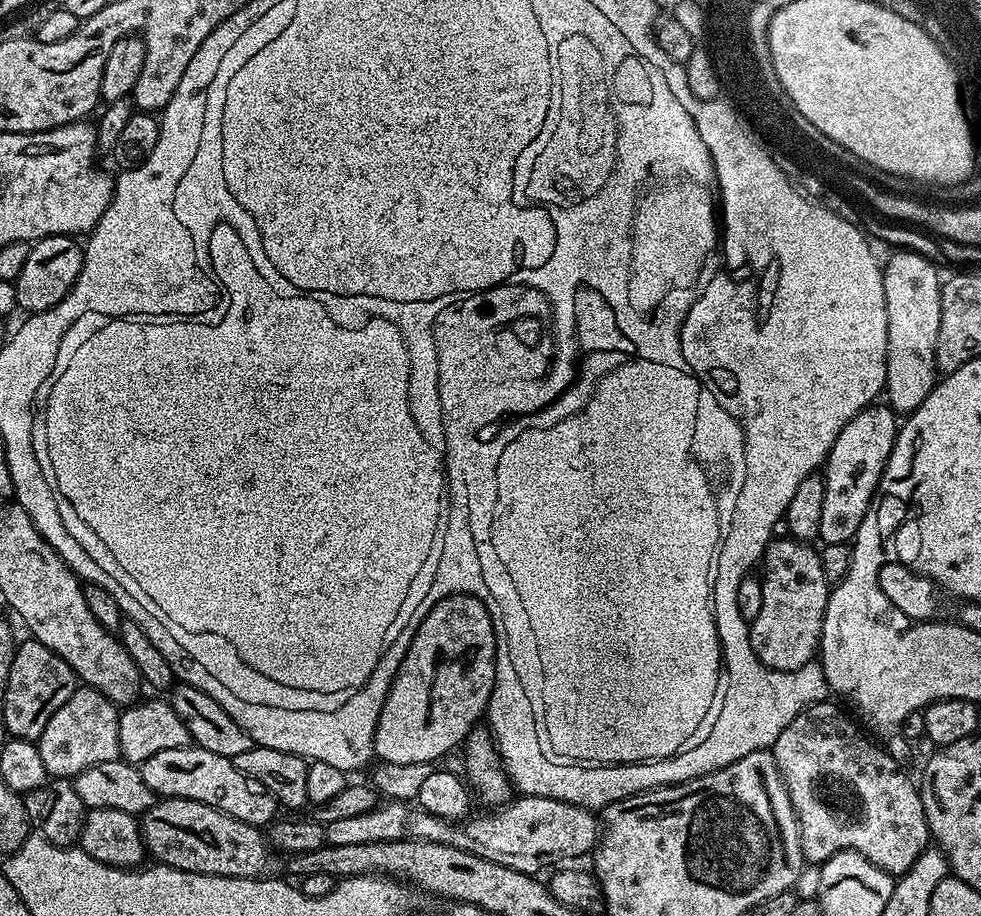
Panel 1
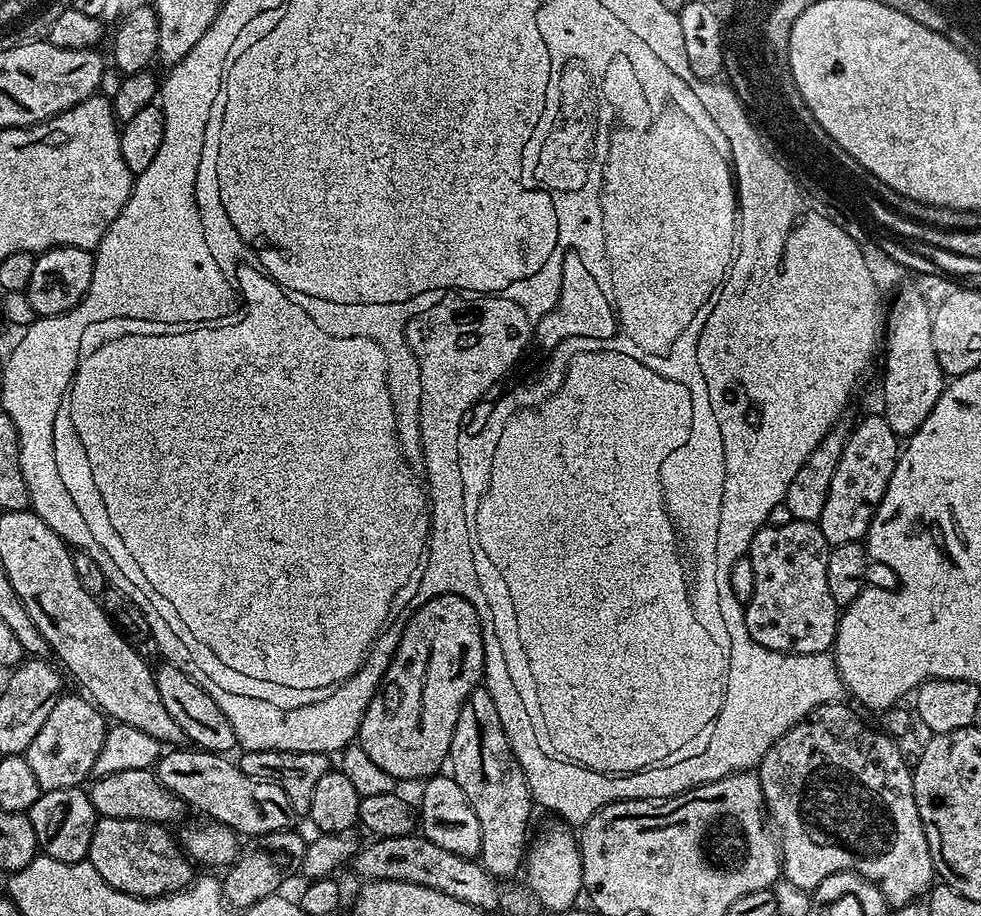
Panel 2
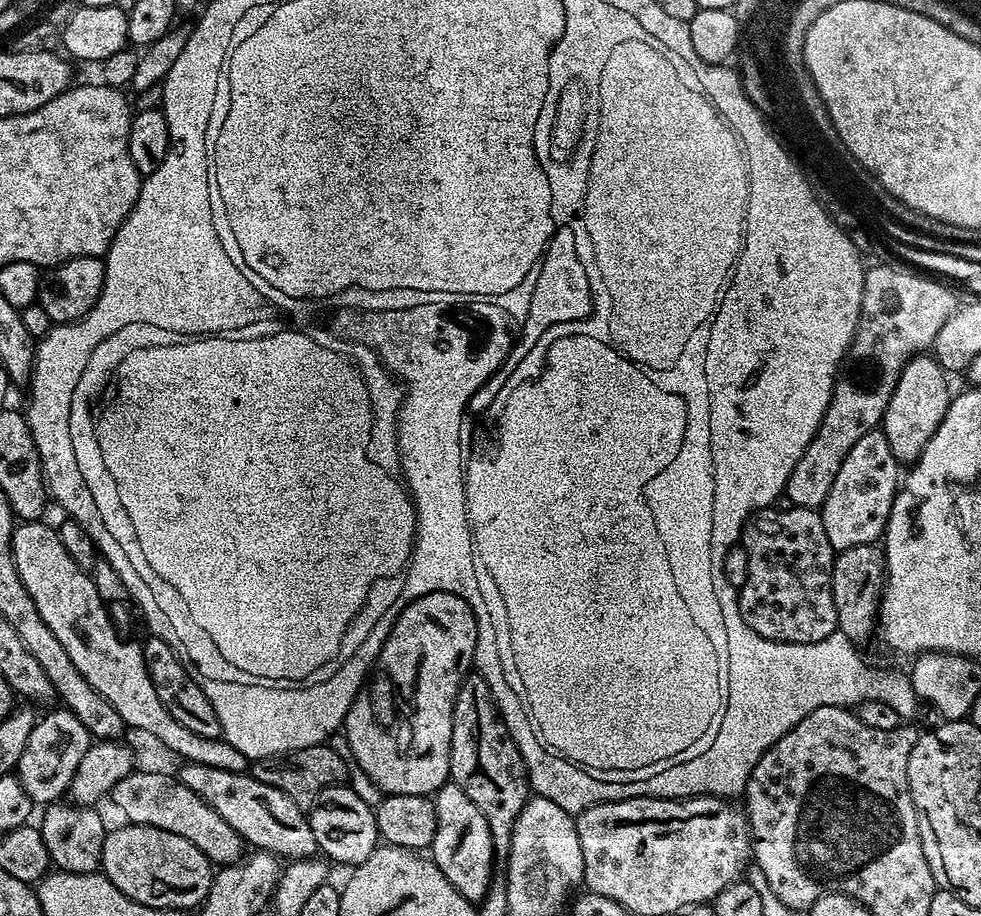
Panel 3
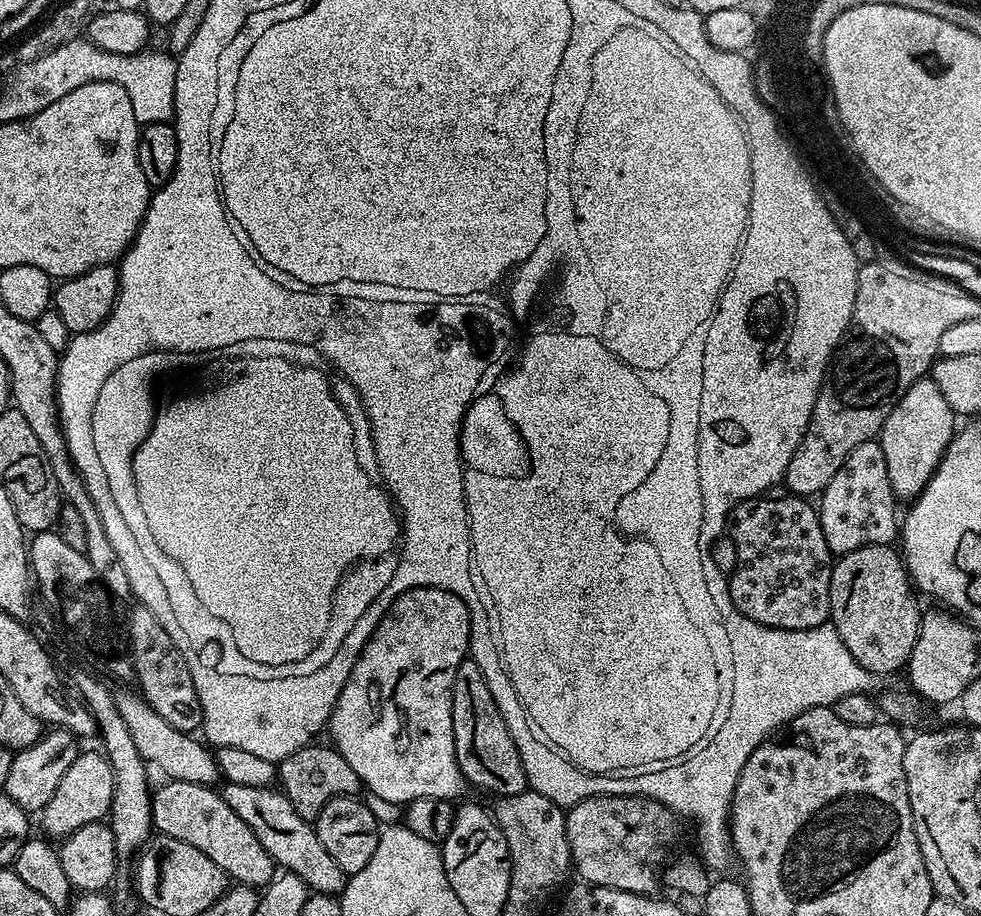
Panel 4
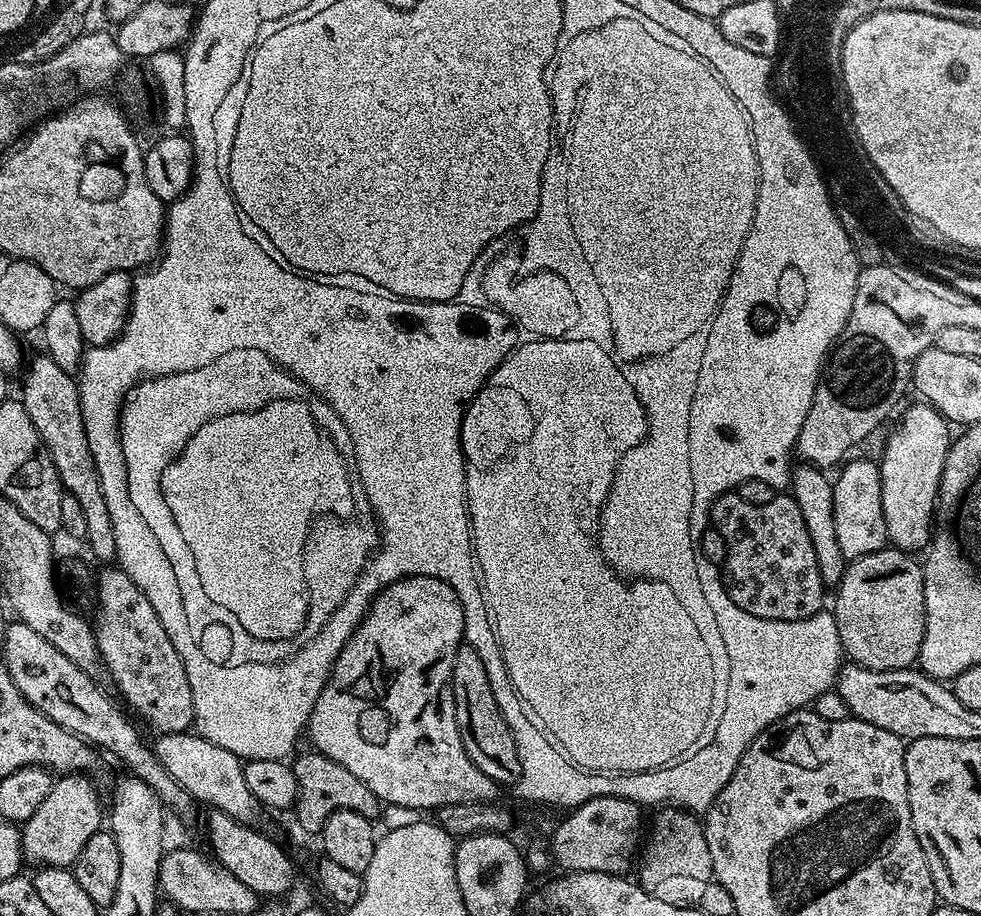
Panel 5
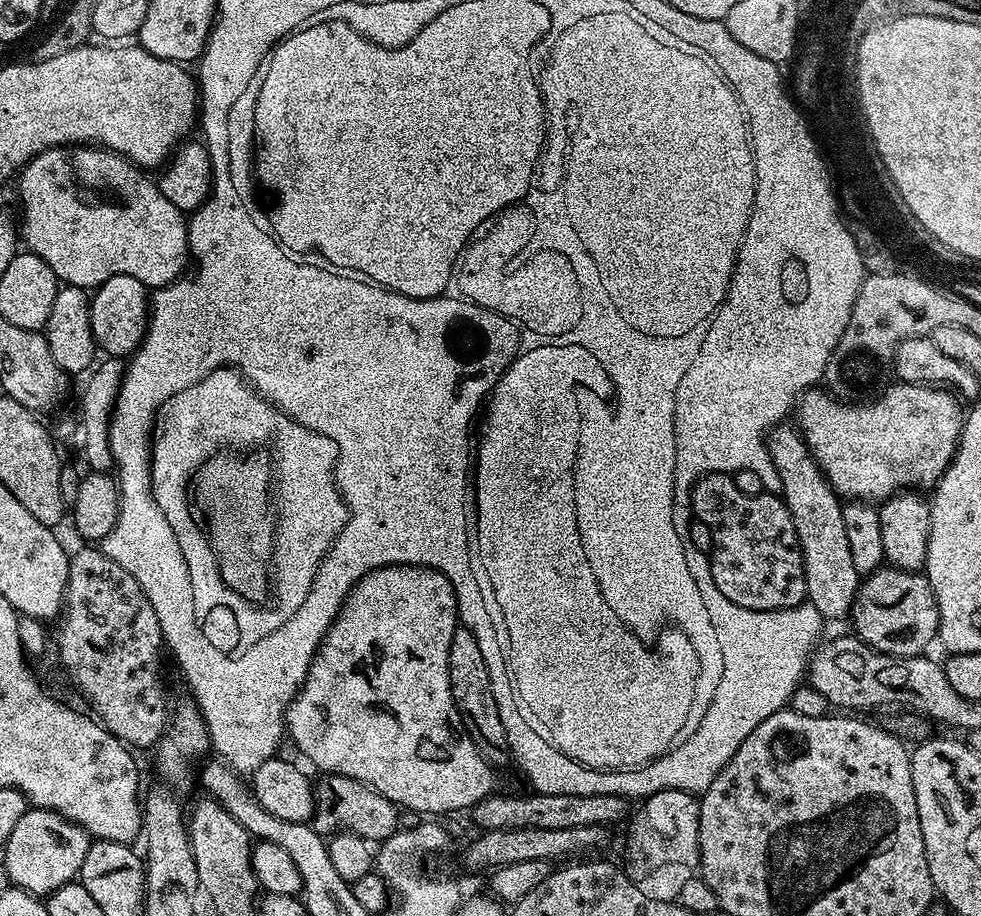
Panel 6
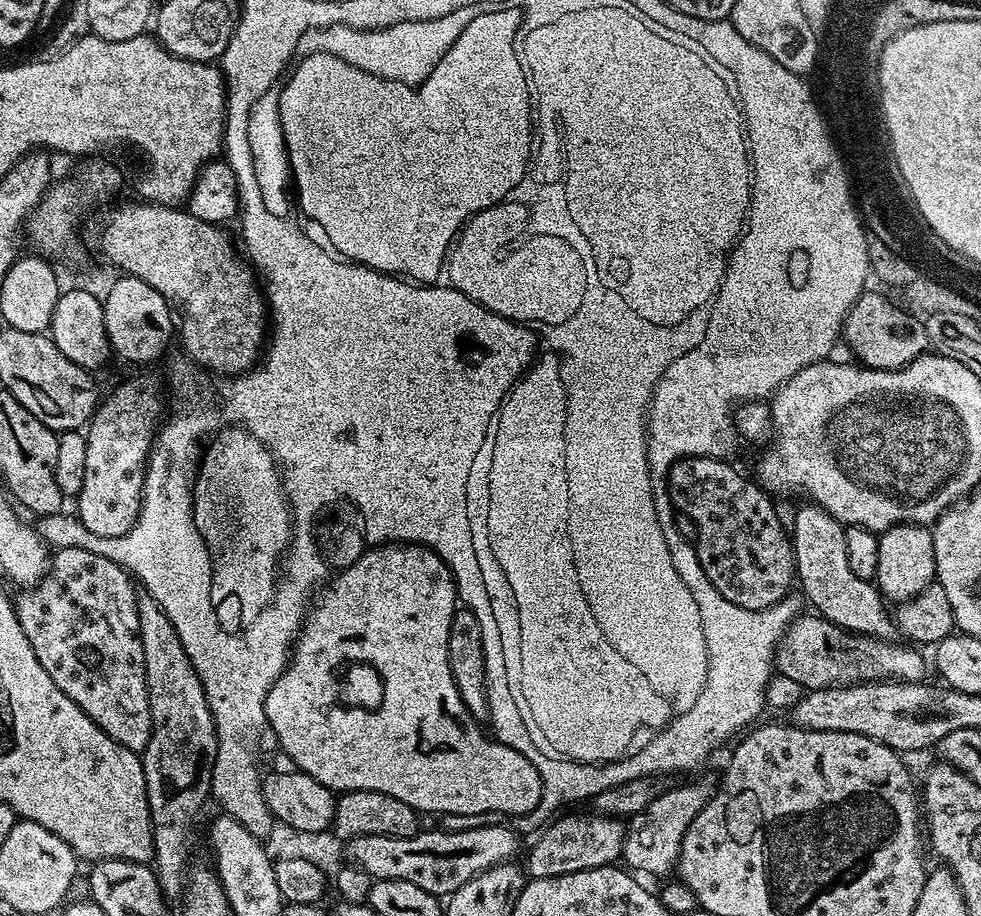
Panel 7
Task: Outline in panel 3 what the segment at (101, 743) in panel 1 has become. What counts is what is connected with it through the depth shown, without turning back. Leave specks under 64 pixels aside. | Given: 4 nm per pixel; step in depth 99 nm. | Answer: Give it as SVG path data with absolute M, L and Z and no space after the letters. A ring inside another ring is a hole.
M63 706L57 709L57 712L48 712L45 716L43 713L37 719L14 773L36 806L55 804L63 797L60 796L63 792L65 795L71 789L78 762L82 762L82 754L86 754L86 750L94 743L86 726L82 726L82 722L78 722L72 712Z

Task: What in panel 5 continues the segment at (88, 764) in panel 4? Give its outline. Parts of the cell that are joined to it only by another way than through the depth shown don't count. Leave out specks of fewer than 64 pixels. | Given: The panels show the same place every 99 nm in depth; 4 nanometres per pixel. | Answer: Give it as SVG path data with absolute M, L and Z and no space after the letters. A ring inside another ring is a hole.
M64 774L53 783L50 794L46 794L46 802L30 814L30 818L22 826L20 837L24 847L24 859L29 865L43 866L46 868L67 868L71 869L75 865L78 854L82 854L82 846L94 838L96 832L101 831L103 822L106 820L106 812L100 809L100 796L96 793L94 785L88 781L89 777L84 774Z

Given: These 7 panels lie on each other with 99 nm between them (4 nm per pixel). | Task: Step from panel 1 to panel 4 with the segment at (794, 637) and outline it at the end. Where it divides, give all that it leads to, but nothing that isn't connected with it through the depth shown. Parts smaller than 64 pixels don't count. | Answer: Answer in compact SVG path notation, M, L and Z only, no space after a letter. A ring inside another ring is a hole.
M791 494L783 495L773 500L743 500L732 508L726 532L737 546L737 568L727 577L728 589L734 606L746 618L767 628L806 630L829 619L830 578L834 557L826 546L826 534L822 534L819 511L813 505L811 508L807 499Z

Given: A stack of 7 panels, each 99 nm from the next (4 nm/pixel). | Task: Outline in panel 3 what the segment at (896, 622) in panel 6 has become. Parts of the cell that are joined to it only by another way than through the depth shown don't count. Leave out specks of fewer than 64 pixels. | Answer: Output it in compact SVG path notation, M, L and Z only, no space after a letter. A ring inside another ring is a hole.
M876 544L850 546L850 550L835 553L832 561L832 593L836 611L836 627L846 638L861 642L878 628L880 594L886 583L884 553Z

